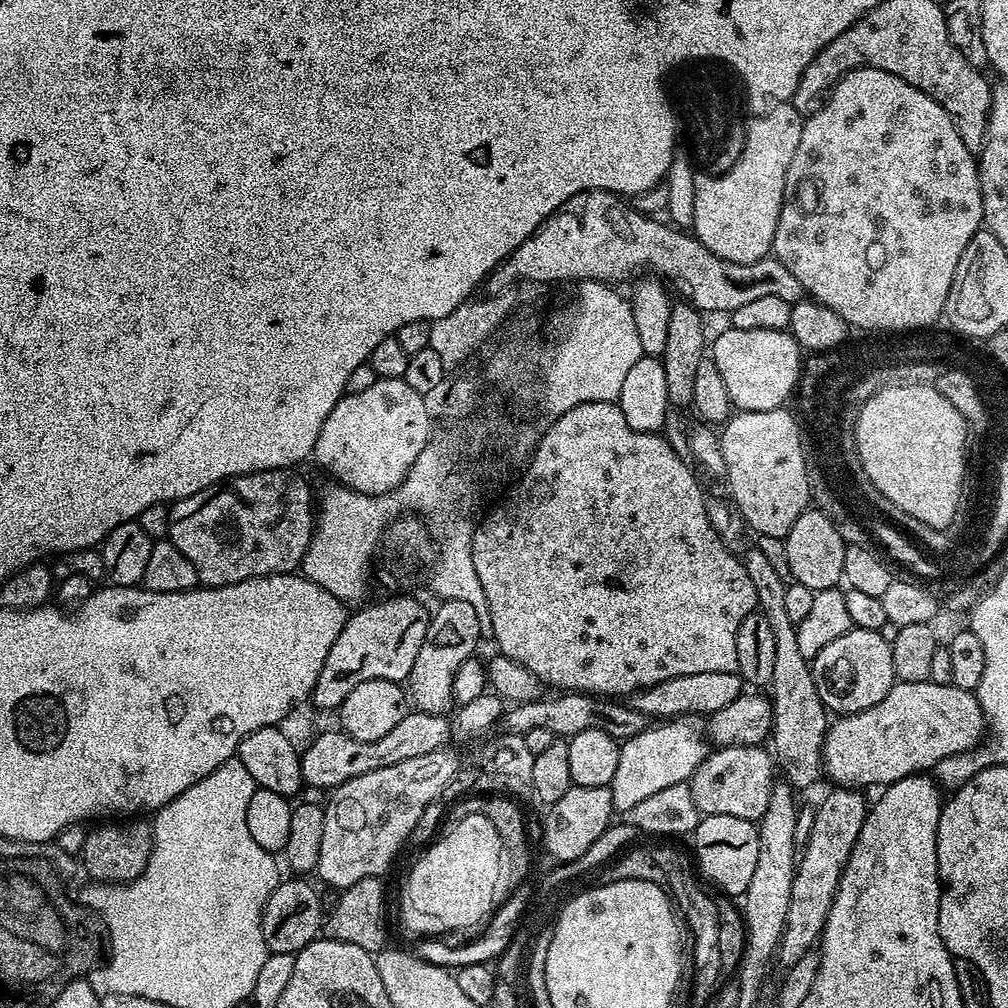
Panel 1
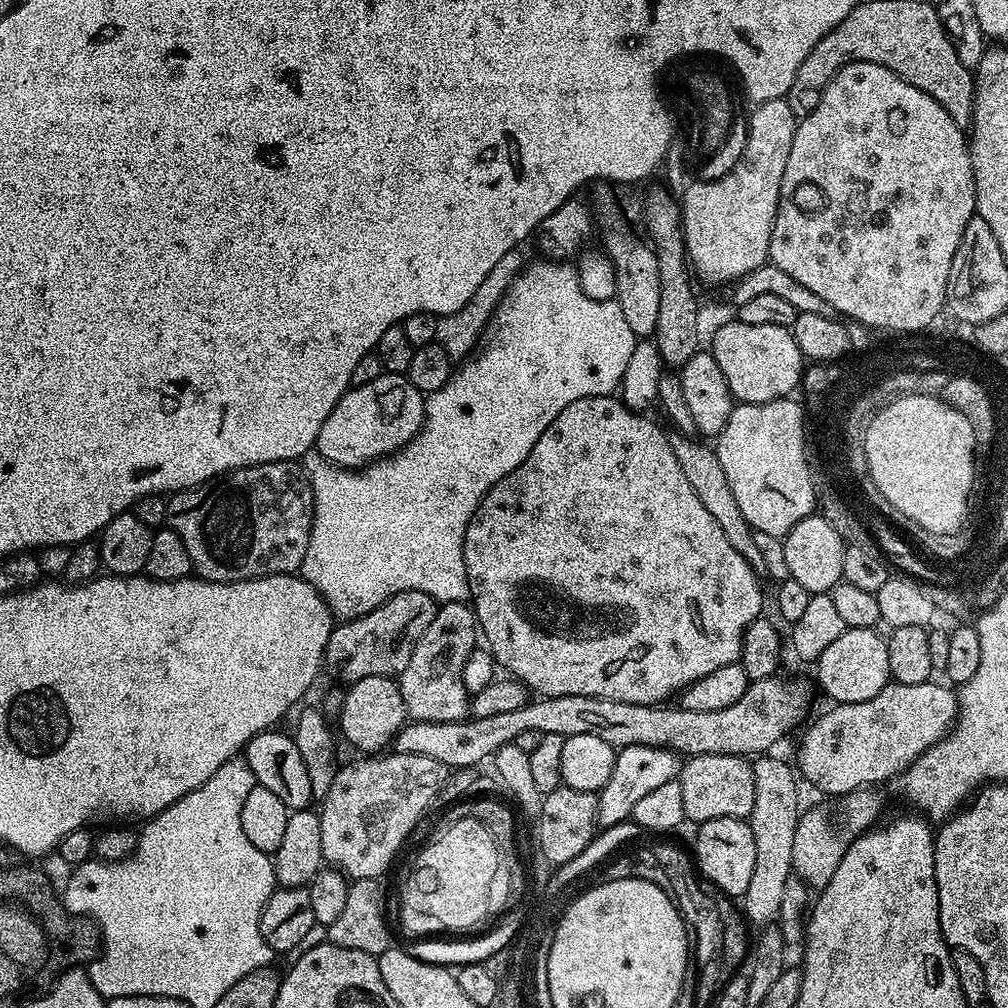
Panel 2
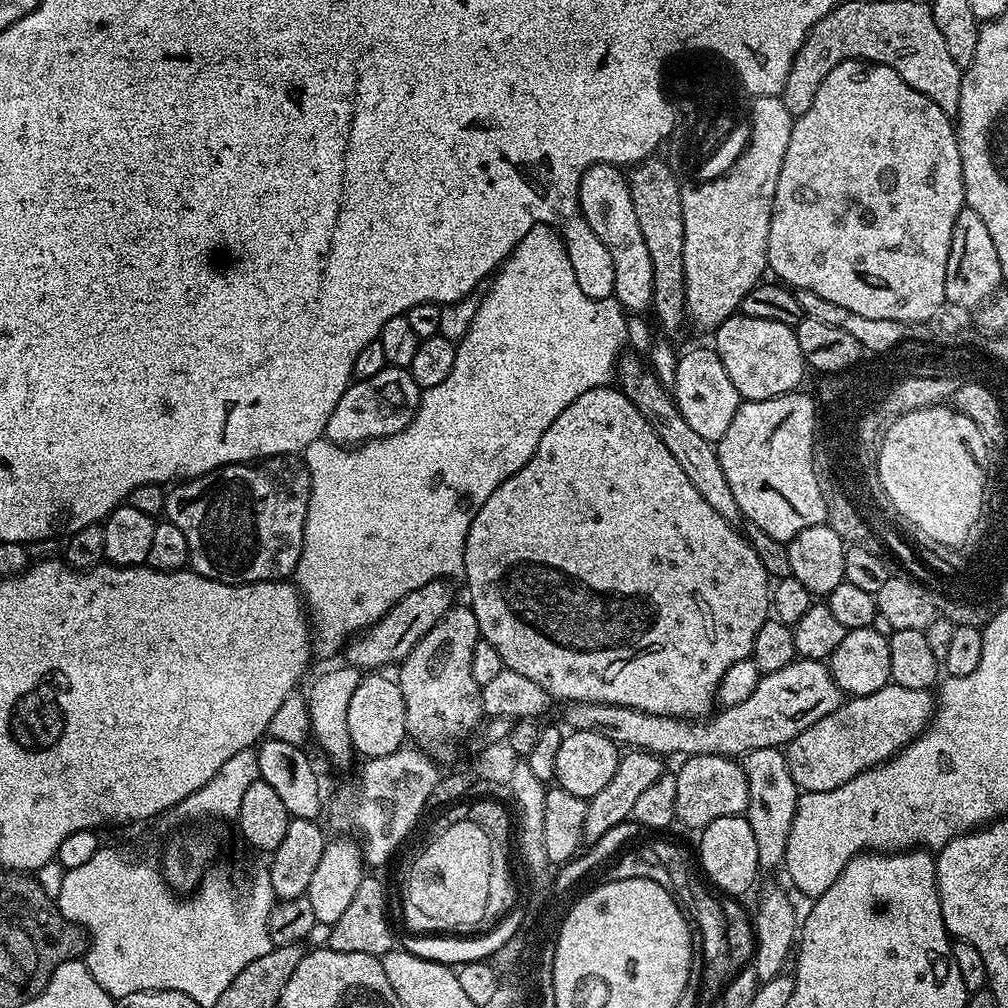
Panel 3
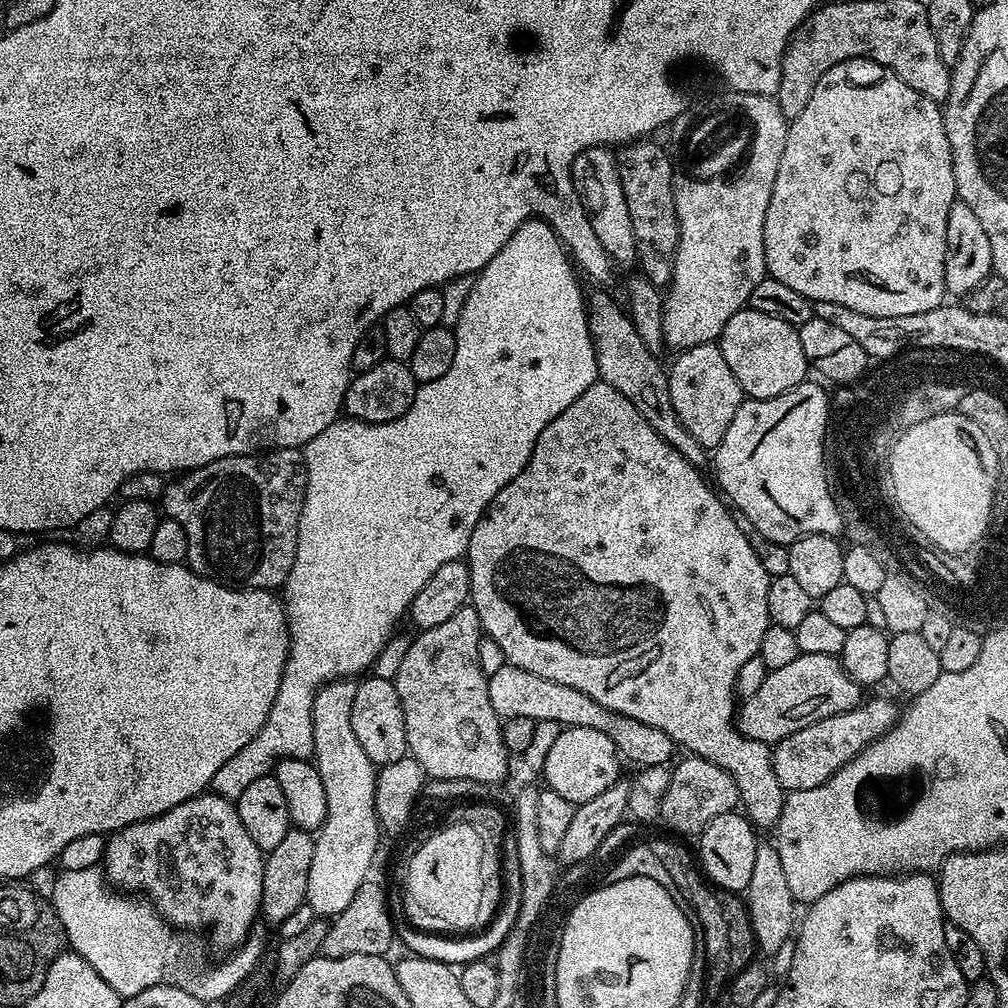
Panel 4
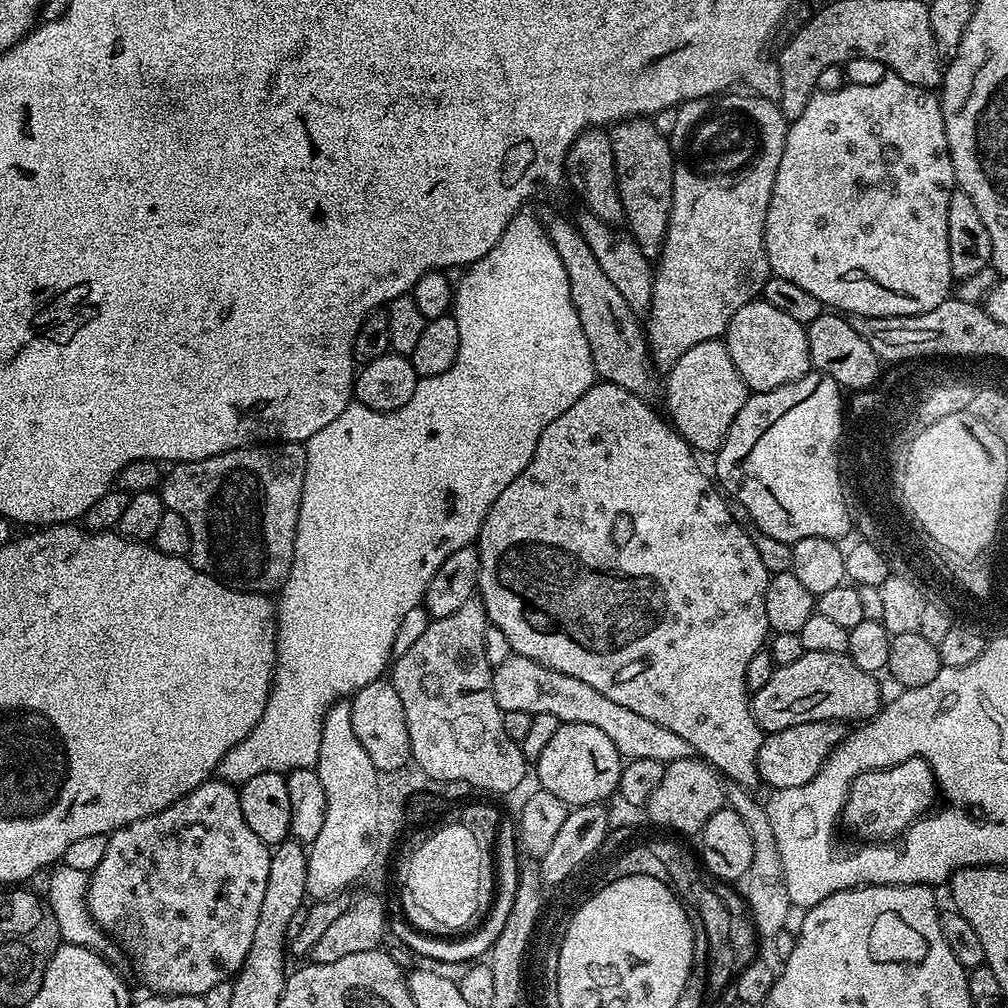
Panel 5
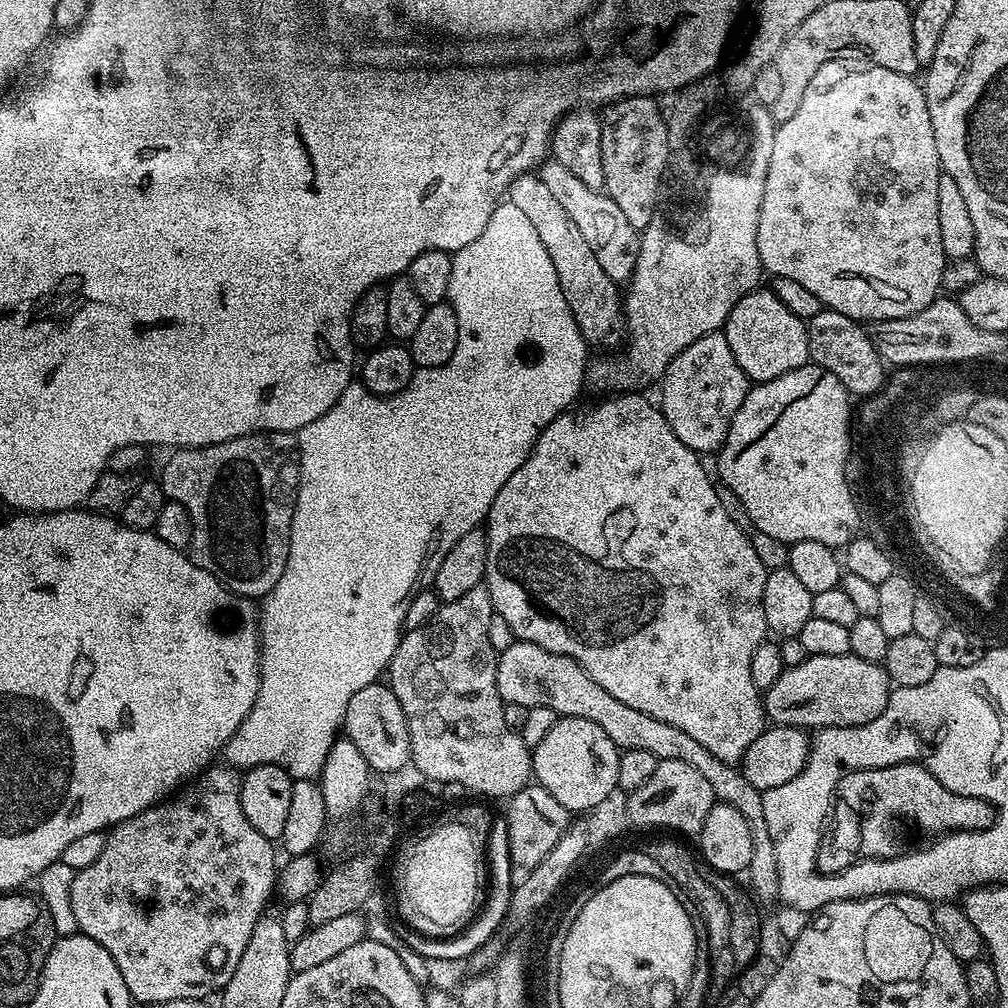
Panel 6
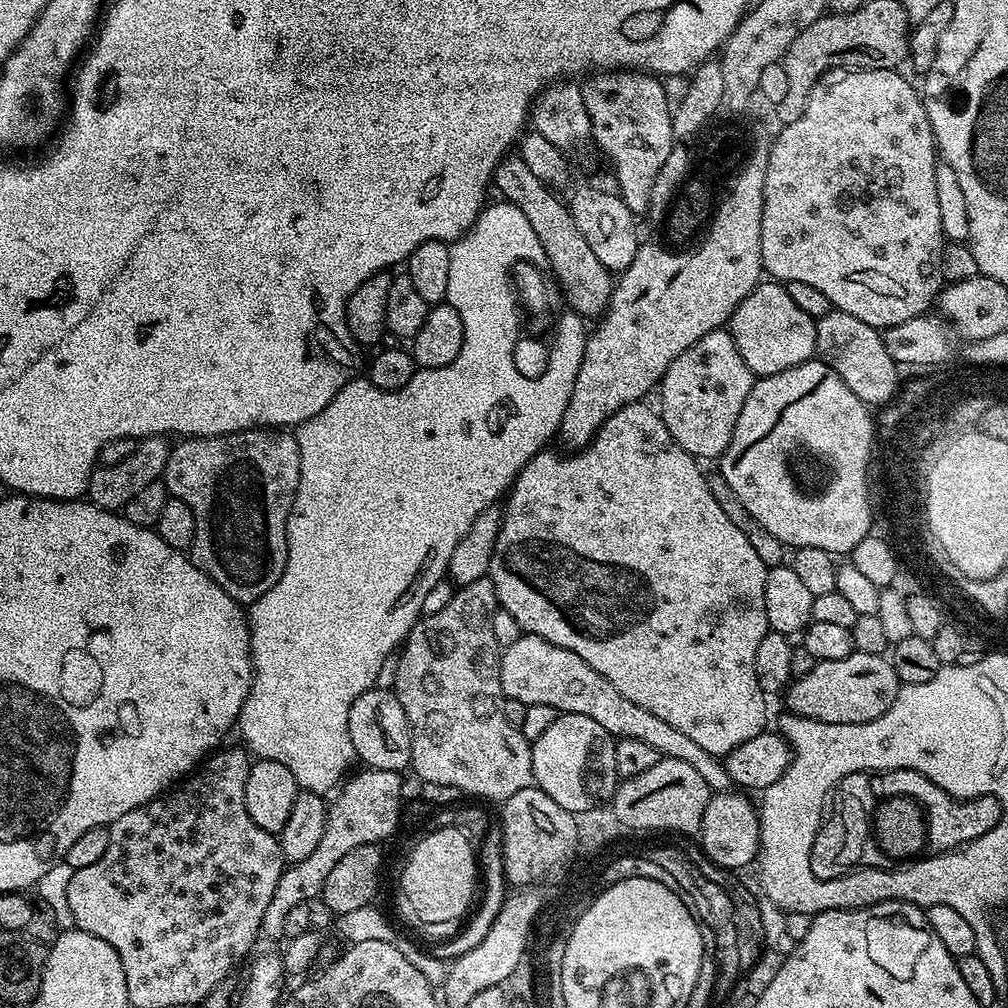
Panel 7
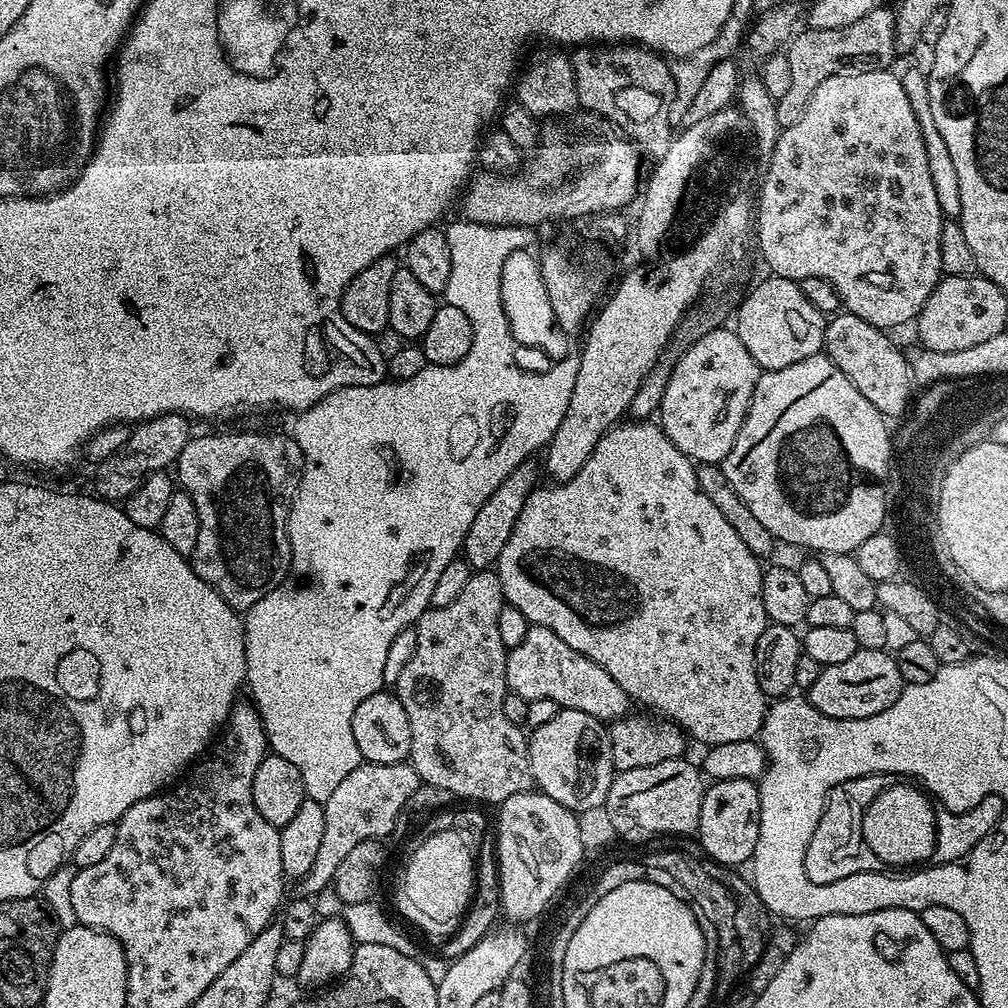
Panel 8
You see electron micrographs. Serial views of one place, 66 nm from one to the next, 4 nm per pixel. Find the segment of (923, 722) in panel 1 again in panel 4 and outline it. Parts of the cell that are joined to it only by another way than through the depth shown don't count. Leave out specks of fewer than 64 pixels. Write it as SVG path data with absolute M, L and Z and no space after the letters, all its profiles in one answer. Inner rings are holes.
M876 696L873 700L865 699L854 710L810 722L810 726L802 726L802 730L794 730L794 734L779 740L772 750L772 765L774 774L778 774L778 782L782 782L785 793L822 786L822 782L842 770L846 762L889 732L899 720L900 713L901 709L896 708L894 701Z

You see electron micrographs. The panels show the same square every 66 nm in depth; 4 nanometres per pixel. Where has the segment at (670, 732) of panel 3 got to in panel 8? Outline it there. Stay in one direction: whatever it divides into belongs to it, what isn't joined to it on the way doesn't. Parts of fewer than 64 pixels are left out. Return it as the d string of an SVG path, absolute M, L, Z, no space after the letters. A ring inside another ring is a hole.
M860 648L846 662L821 667L814 686L806 690L806 699L830 718L870 718L870 714L882 714L886 706L894 706L904 685L893 653L883 648Z

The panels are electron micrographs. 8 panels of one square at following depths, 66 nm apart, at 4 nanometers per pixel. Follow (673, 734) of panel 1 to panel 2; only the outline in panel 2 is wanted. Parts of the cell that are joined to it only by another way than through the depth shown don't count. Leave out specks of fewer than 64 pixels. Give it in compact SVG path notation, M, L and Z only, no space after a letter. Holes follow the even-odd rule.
M626 746L619 749L614 762L614 771L610 773L610 782L598 793L597 825L601 829L610 829L622 824L632 815L634 806L646 794L650 794L657 786L677 779L682 767L682 760L671 748L655 748L654 746Z

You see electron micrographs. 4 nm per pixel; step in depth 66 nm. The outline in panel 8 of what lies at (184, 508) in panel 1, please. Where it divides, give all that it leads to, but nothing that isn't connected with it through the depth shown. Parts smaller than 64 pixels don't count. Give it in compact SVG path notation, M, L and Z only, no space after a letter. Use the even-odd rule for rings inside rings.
M280 432L196 434L188 439L178 454L174 463L175 479L194 502L198 514L198 542L190 557L192 569L230 607L246 610L288 579L292 567L288 511L292 508L292 499L303 473L304 455L298 442L291 435L283 436Z

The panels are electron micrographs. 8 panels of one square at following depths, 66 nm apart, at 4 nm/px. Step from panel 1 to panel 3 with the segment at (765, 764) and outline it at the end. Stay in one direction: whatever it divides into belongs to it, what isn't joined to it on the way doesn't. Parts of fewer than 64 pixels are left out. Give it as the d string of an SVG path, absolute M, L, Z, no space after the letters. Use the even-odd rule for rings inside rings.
M690 756L674 772L678 790L674 793L676 820L688 828L702 830L714 818L747 813L748 783L741 763L726 756Z

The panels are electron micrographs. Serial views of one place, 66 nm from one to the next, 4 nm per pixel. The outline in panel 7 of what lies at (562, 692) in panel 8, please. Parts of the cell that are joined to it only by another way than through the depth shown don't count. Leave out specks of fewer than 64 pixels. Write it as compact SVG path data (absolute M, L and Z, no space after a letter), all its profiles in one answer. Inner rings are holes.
M521 634L518 642L514 642L514 646L503 649L500 658L500 681L505 697L509 700L517 700L526 705L554 706L560 714L565 712L586 714L586 718L594 718L594 722L598 722L598 726L602 726L602 730L606 730L614 738L646 742L646 746L660 753L661 757L690 762L690 766L694 766L694 770L698 770L698 774L706 778L706 786L713 793L726 792L733 787L732 779L730 774L726 774L721 757L711 756L706 750L702 750L702 746L697 746L689 736L682 734L679 730L674 730L674 726L662 722L658 714L650 714L650 710L642 710L642 706L634 706L634 702L630 702L626 694L614 690L613 684L606 682L606 678L602 678L602 674L598 674L594 666L582 662L578 654L570 650L562 650L562 646L554 646L554 642L546 642L546 638Z

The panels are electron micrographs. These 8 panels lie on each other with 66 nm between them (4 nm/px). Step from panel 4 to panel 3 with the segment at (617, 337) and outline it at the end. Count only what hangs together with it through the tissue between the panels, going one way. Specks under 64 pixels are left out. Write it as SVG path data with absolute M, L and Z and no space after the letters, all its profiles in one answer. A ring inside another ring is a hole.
M626 354L619 359L615 375L618 377L620 391L626 394L626 398L630 398L630 402L634 402L634 406L638 406L642 418L646 418L646 422L650 422L654 434L658 434L658 438L662 438L666 450L670 450L670 454L674 454L678 466L682 466L686 478L690 478L690 483L694 485L694 490L698 490L698 494L702 494L702 498L706 498L707 504L717 514L722 514L722 518L726 518L726 522L730 522L734 526L739 525L742 517L738 510L738 501L734 499L734 494L730 491L730 482L726 482L726 473L722 470L717 445L711 440L694 434L694 430L690 430L686 418L682 418L669 389L664 388L654 372L646 370L645 363L643 366L639 360L641 359L634 354Z

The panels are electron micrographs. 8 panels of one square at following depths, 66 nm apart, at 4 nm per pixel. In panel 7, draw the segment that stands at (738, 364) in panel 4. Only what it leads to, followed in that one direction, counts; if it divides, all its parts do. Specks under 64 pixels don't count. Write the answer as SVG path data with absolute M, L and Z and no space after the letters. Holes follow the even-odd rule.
M780 282L757 284L756 289L733 310L732 318L726 328L734 338L734 346L738 346L738 354L742 354L742 362L746 362L746 366L756 378L773 376L782 370L790 370L816 356L816 320L800 309L798 302L790 298L787 287Z

